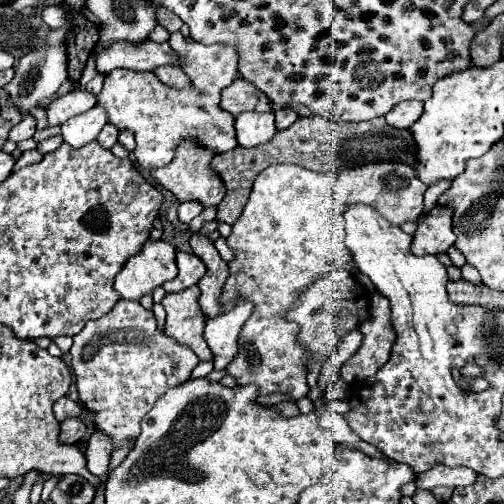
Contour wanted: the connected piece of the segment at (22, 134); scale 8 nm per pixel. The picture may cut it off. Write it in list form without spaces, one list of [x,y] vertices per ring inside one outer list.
[[[25,114],[23,120],[21,120],[15,128],[11,128],[9,140],[11,140],[11,142],[21,142],[21,140],[33,138],[33,134],[35,134],[35,118],[29,116],[29,114]]]

